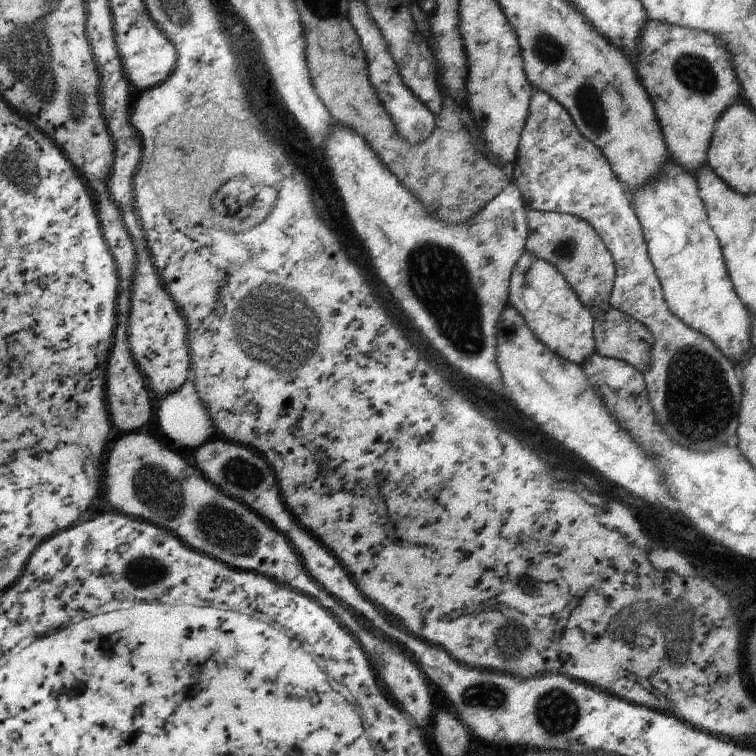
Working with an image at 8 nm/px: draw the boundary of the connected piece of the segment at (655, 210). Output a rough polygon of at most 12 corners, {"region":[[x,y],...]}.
{"region":[[695,177],[630,191],[669,310],[736,365],[751,316]]}

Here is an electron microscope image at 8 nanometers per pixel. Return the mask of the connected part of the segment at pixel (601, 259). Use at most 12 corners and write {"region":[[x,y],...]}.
{"region":[[528,208],[526,251],[592,313],[595,352],[645,373],[652,333],[609,304],[615,262],[576,215]]}

